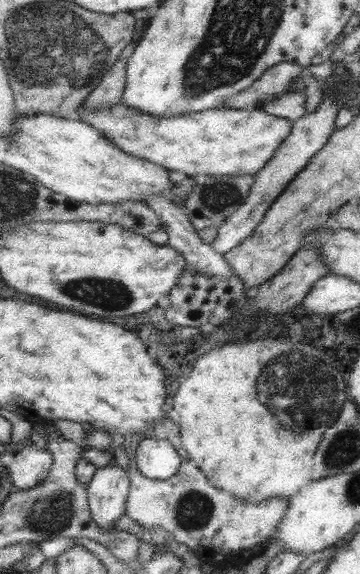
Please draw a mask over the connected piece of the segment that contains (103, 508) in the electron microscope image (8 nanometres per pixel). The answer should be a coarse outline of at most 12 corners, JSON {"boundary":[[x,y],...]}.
{"boundary":[[111,462],[87,485],[93,520],[115,532],[127,514],[129,476]]}

